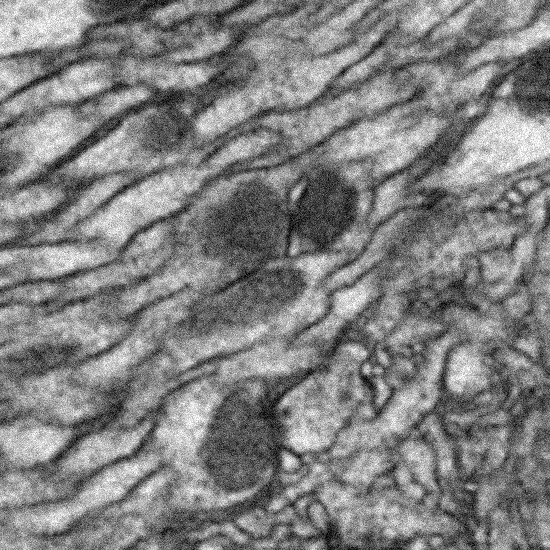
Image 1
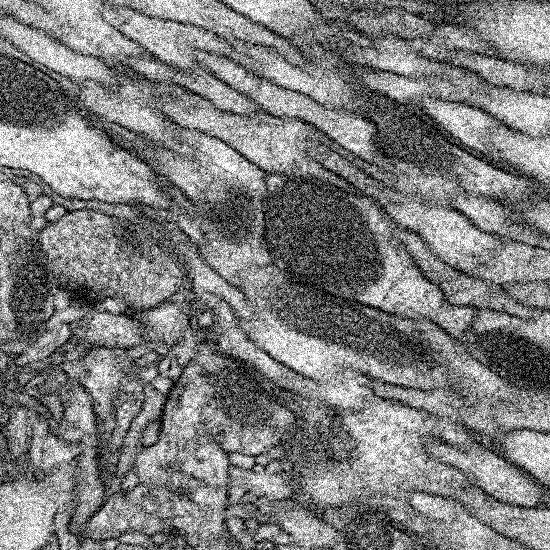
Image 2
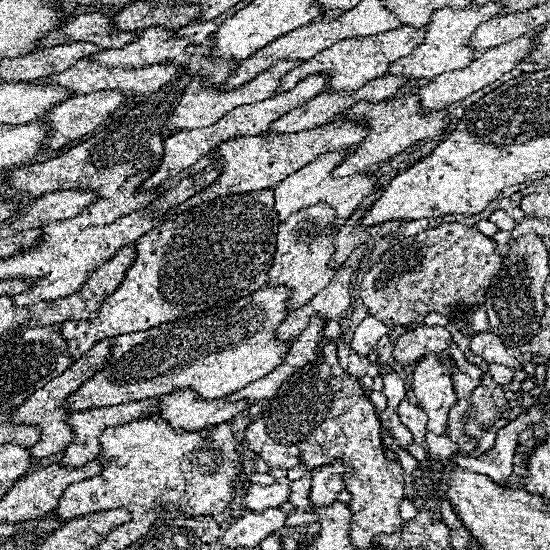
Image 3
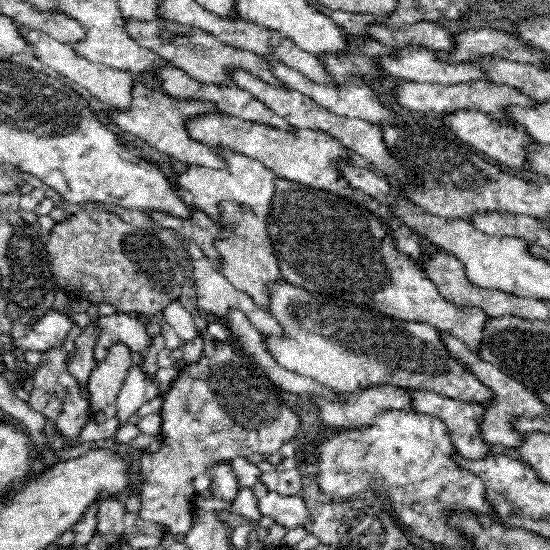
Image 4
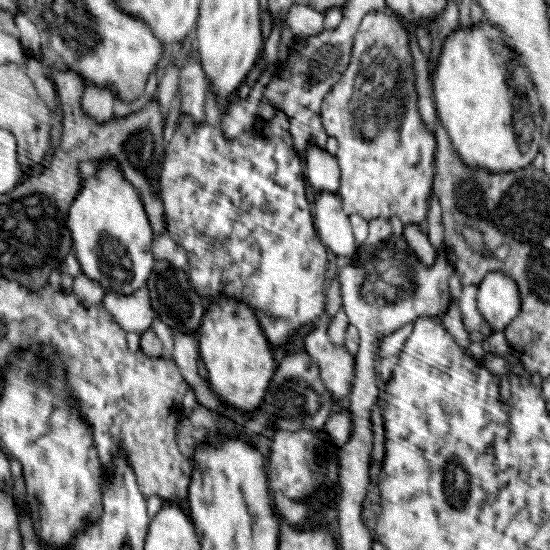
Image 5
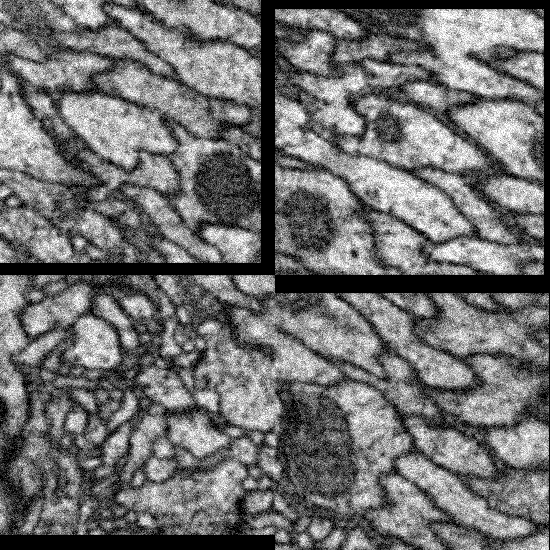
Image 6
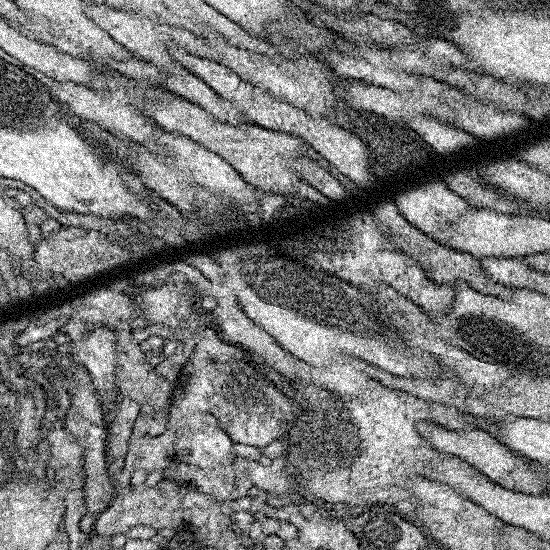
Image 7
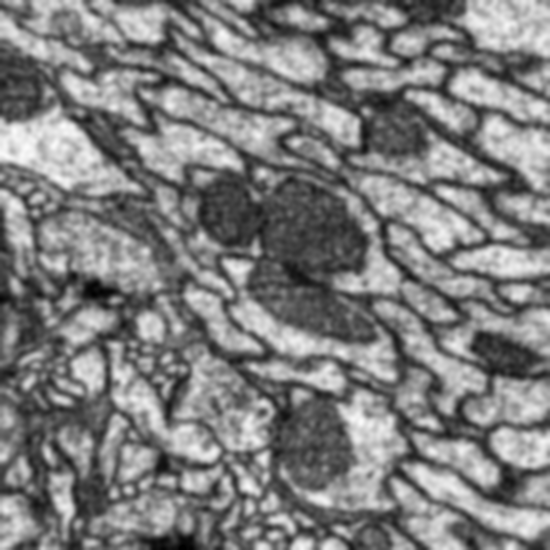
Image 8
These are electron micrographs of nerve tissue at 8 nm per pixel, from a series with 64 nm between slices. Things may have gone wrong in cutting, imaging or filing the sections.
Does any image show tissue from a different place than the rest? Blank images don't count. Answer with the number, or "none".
5

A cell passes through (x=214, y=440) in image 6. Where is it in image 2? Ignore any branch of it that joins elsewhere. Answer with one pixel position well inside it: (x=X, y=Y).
(x=214, y=500)

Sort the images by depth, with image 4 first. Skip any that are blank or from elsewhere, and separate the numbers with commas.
4, 3, 2, 7, 8, 1, 6

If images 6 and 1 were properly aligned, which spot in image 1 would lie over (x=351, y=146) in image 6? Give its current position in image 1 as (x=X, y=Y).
(x=209, y=147)

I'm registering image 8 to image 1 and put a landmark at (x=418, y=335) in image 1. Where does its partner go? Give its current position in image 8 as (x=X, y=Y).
(x=131, y=335)

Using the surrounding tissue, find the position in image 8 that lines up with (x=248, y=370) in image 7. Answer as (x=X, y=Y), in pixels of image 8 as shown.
(x=241, y=381)

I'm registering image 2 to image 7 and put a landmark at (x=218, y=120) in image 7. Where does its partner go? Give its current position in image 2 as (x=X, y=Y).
(x=225, y=109)

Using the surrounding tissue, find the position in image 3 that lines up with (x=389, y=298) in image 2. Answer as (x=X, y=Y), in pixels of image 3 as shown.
(x=153, y=311)

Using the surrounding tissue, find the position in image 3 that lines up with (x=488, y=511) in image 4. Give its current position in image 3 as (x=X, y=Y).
(x=54, y=524)

